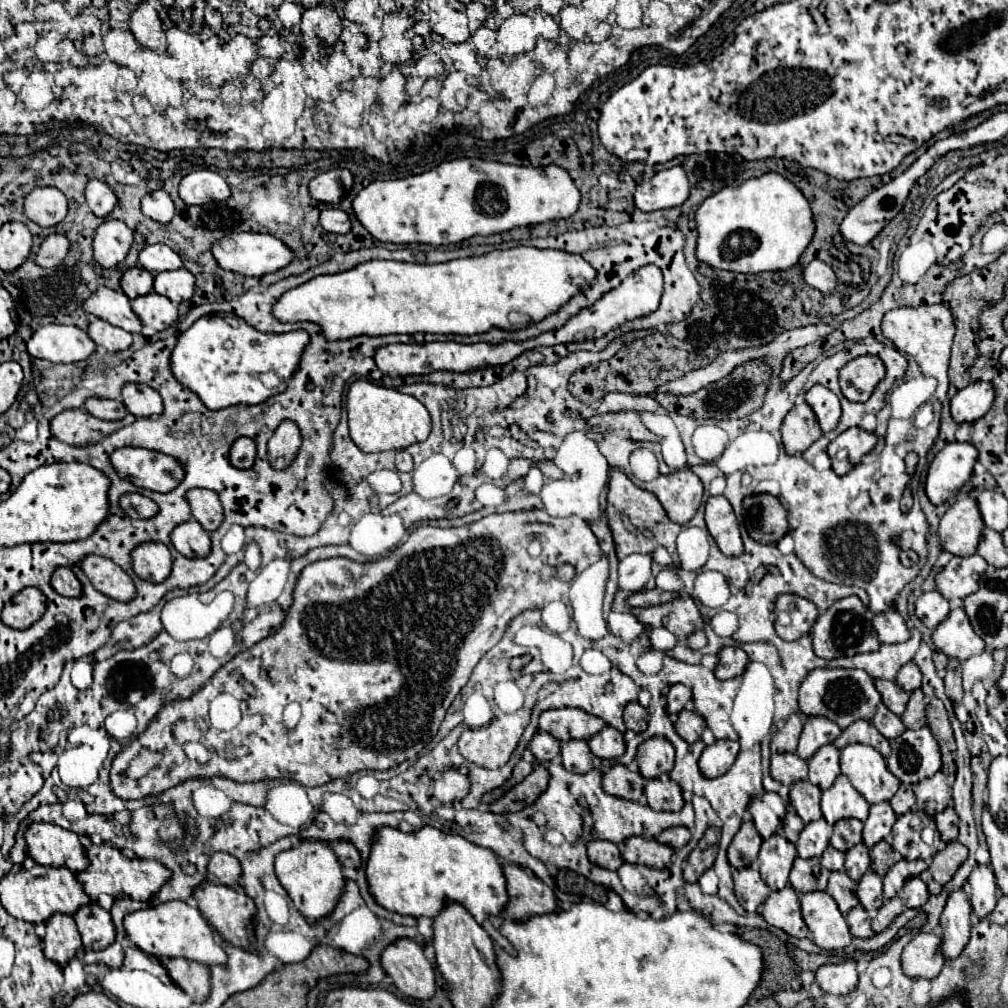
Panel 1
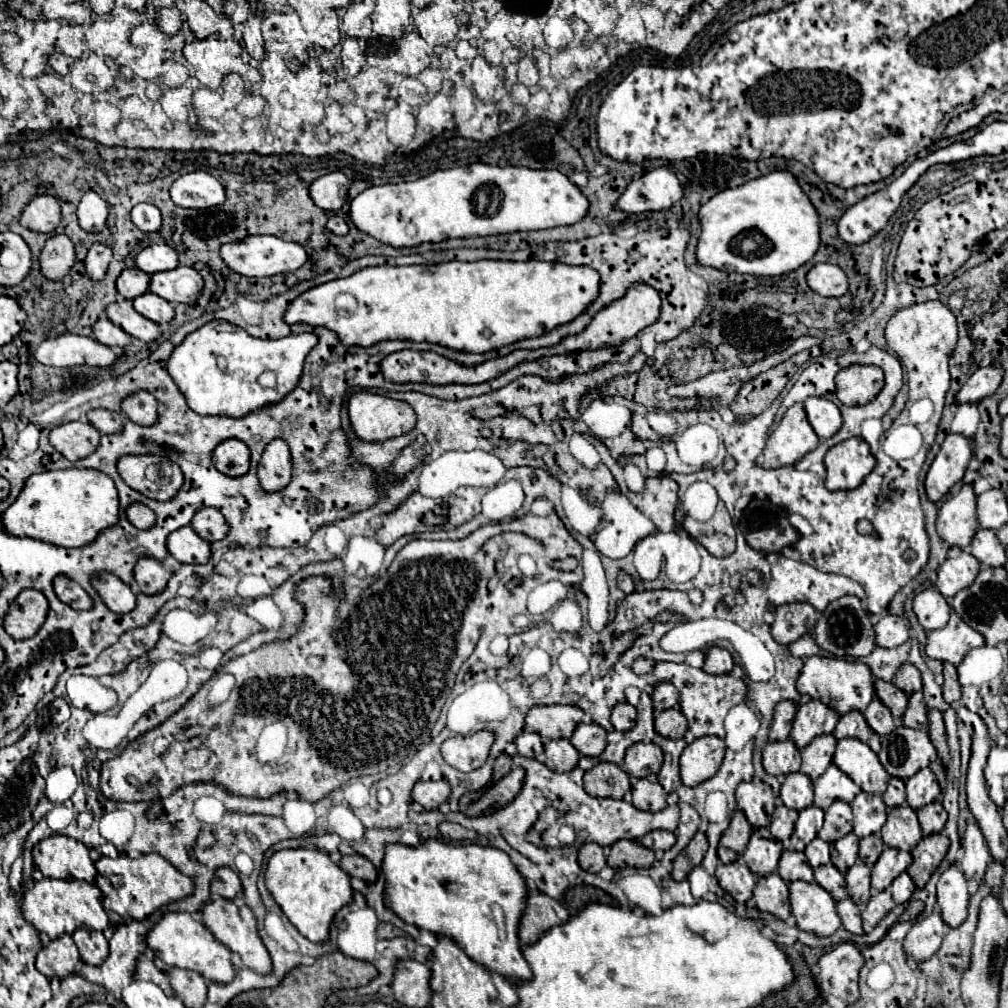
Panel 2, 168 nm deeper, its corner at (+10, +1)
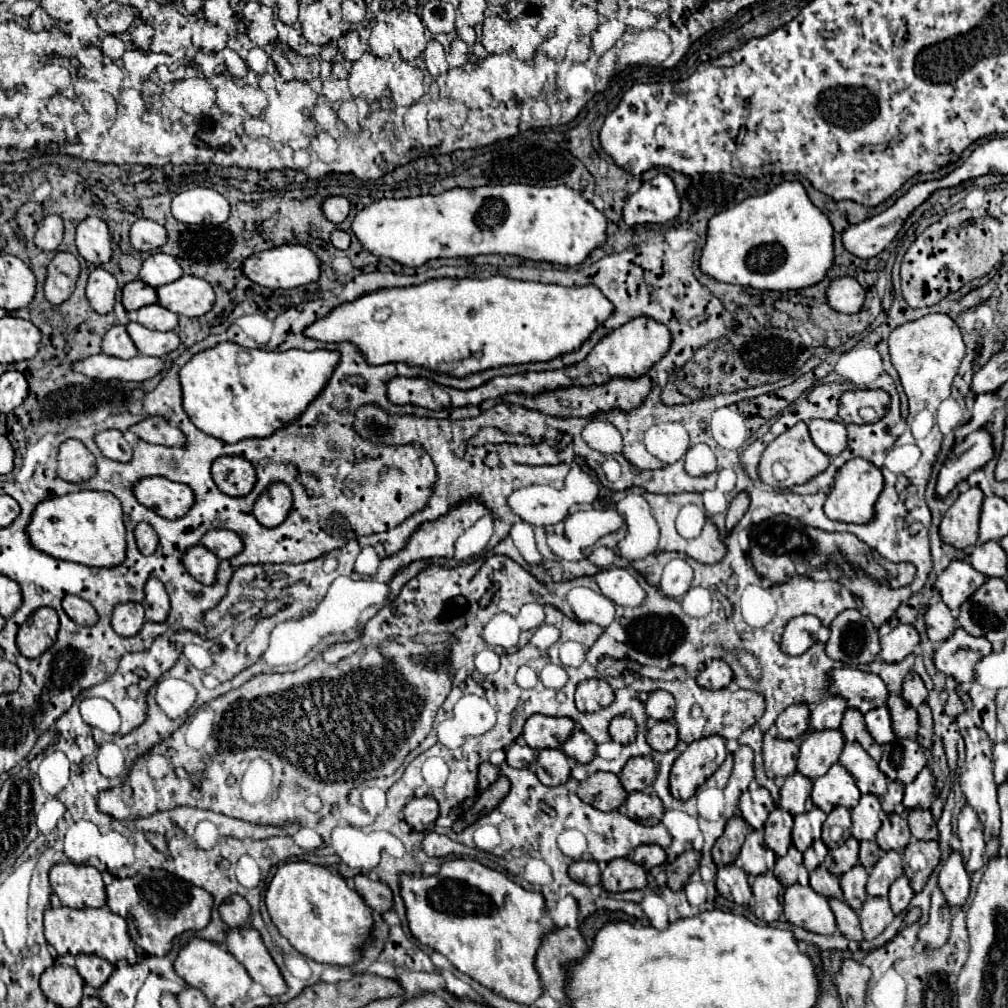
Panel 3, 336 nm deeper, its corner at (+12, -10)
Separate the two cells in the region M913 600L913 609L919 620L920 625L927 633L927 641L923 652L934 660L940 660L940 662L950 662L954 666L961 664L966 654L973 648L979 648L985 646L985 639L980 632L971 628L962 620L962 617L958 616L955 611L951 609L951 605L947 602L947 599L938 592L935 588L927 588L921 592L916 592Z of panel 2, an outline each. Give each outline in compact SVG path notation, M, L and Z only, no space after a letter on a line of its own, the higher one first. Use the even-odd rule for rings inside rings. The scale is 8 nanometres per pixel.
M935 588L917 591L915 595L913 612L915 612L924 631L930 633L932 630L939 630L946 626L952 611L947 599Z
M952 610L946 626L927 633L923 652L929 658L942 663L950 662L957 667L970 650L980 646L985 646L984 636L968 626L962 617Z

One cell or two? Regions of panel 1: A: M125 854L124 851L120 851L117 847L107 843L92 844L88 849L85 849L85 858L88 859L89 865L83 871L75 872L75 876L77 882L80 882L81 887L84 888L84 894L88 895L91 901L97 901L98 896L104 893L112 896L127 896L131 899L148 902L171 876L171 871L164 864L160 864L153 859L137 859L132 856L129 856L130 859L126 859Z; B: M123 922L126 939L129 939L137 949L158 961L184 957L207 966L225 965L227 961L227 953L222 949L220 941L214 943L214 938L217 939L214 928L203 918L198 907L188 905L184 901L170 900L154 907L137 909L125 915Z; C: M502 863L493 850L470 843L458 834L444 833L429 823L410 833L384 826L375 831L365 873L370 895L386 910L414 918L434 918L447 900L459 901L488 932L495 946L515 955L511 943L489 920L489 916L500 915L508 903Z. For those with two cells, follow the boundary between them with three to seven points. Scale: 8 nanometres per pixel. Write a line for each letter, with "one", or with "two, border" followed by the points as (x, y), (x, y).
A: one
B: one
C: one

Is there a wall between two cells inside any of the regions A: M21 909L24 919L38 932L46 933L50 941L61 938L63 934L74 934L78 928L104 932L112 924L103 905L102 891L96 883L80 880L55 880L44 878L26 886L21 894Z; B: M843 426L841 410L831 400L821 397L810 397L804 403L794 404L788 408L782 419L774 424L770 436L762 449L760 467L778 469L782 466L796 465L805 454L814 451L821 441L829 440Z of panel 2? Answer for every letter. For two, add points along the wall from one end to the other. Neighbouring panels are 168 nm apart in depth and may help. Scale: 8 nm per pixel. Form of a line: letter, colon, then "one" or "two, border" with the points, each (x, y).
A: one
B: two, border (803, 403), (809, 424), (821, 440)

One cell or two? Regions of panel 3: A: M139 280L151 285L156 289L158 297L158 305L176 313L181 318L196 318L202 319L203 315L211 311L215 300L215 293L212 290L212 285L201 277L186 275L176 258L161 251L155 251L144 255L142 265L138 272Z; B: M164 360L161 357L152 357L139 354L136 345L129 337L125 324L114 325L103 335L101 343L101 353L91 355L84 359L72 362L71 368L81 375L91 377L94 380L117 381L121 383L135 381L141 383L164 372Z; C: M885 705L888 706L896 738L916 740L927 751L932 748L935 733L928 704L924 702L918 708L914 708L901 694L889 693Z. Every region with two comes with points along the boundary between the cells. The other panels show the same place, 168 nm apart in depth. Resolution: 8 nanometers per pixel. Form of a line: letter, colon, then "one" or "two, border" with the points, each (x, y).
A: two, border (184, 274), (160, 285), (156, 289)
B: two, border (101, 352), (103, 351), (106, 354), (120, 358), (130, 358), (138, 354)
C: two, border (916, 708), (918, 717), (916, 739)

